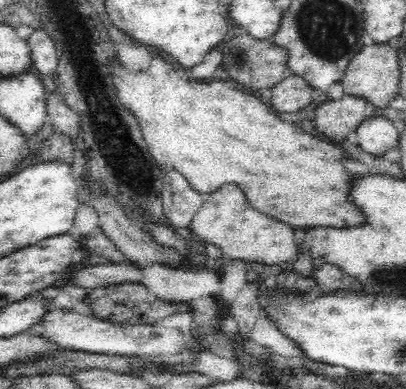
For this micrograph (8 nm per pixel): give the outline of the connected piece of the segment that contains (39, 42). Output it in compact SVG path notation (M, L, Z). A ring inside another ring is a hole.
M39 27L26 38L30 47L32 65L43 75L53 77L58 66L58 55L53 39Z

